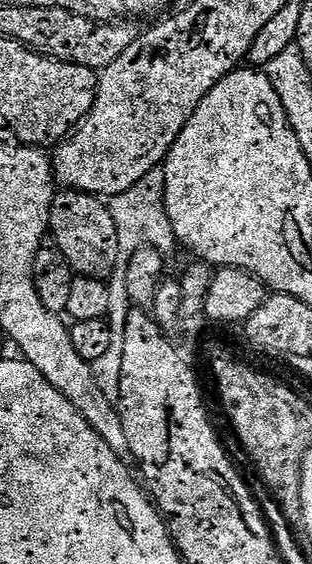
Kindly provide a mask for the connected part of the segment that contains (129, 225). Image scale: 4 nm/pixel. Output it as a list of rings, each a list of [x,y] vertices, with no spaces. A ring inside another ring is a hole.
[[[159,166],[148,170],[136,186],[124,190],[119,196],[113,197],[108,204],[112,218],[116,222],[116,234],[118,235],[118,250],[113,272],[106,280],[108,290],[107,323],[110,332],[116,338],[120,338],[127,324],[127,315],[132,311],[130,295],[127,288],[127,264],[132,254],[141,248],[154,248],[157,252],[169,254],[176,248],[172,222],[168,218],[166,210],[166,170]]]

